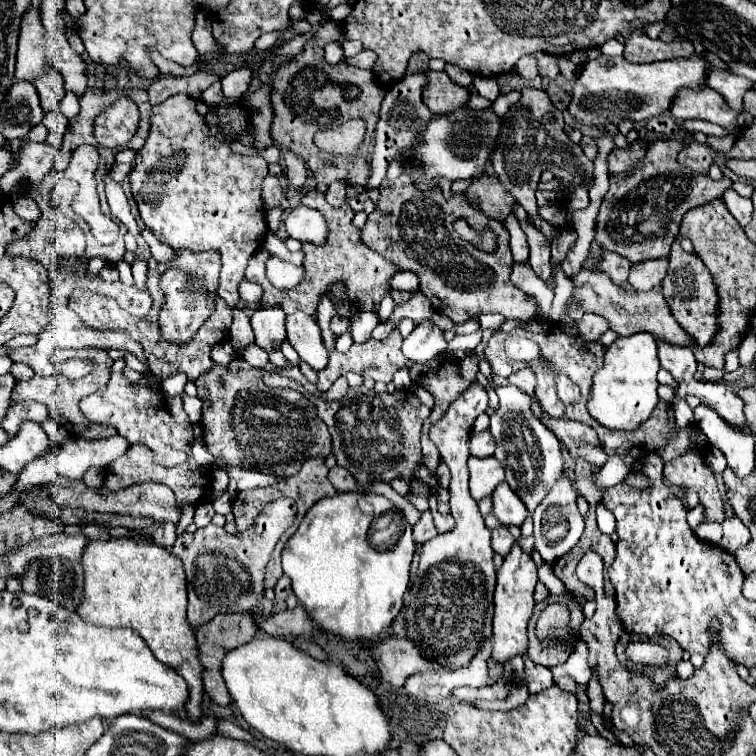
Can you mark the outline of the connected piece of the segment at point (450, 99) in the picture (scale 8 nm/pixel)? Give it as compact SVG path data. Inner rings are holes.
M427 72L429 86L423 102L435 116L447 116L469 104L469 90L453 84L445 72Z

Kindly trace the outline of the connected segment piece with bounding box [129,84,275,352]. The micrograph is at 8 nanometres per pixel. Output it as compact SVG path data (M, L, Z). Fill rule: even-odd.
M263 84L261 88L245 94L241 102L241 110L247 114L247 128L239 134L229 134L223 130L221 120L217 116L217 110L209 106L209 122L205 116L197 110L197 100L189 98L185 94L175 94L167 98L163 104L155 104L151 110L151 130L145 140L145 146L137 152L135 168L129 174L133 198L137 202L139 214L143 222L153 230L155 238L175 250L185 248L191 252L203 252L203 250L217 250L221 254L223 262L217 294L227 302L227 306L233 310L233 324L229 332L231 346L241 352L245 346L253 344L253 330L249 324L249 318L243 314L241 308L237 308L239 302L239 284L245 278L245 268L249 258L263 246L263 240L269 232L265 224L265 208L261 200L261 182L267 176L267 162L261 154L239 154L231 150L231 142L241 140L243 136L253 138L255 150L267 148L269 126L275 118L273 106L271 106L271 84Z

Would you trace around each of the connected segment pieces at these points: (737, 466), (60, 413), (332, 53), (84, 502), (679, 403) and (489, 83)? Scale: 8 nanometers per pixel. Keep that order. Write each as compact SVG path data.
M703 404L695 408L695 424L703 430L709 444L725 454L727 466L737 476L743 478L755 468L755 436L745 428L731 426L715 410Z
M83 348L83 350L77 350L81 352L81 358L93 358L95 362L95 368L91 374L79 378L79 380L67 380L65 376L61 374L55 374L55 376L49 376L49 378L43 378L43 376L33 376L31 380L25 380L25 382L17 382L15 388L13 388L13 394L11 394L11 400L13 402L19 402L19 400L39 400L47 406L49 410L49 416L55 418L59 424L67 426L69 432L77 434L77 436L83 436L83 438L101 438L101 436L113 436L117 434L115 428L111 426L101 426L101 424L95 424L95 422L89 422L81 410L79 410L79 400L95 390L99 390L99 386L105 386L107 384L107 378L111 376L111 366L113 366L113 358L109 358L109 354L105 350L99 350L99 348Z
M329 42L325 46L325 62L329 66L337 66L343 60L343 48L337 42Z
M57 478L51 484L51 496L59 506L69 506L69 508L85 508L91 512L115 512L115 514L131 514L131 516L151 516L157 522L169 520L175 524L179 524L181 520L181 510L177 506L175 494L167 486L155 482L143 482L123 490L107 490L107 488L87 488L83 480Z
M675 400L673 410L675 410L675 428L677 428L677 432L683 430L685 426L693 424L693 410L687 406L685 400Z
M475 78L473 80L473 86L475 86L477 94L481 94L483 98L487 98L491 102L499 96L499 88L497 88L495 78Z

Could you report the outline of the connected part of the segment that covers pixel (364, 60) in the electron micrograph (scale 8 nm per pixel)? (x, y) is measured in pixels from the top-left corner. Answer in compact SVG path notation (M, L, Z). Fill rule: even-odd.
M363 50L363 52L359 52L357 56L347 58L347 62L349 62L351 66L355 66L355 68L363 68L363 70L373 70L375 60L377 60L377 54L371 52L371 50Z

